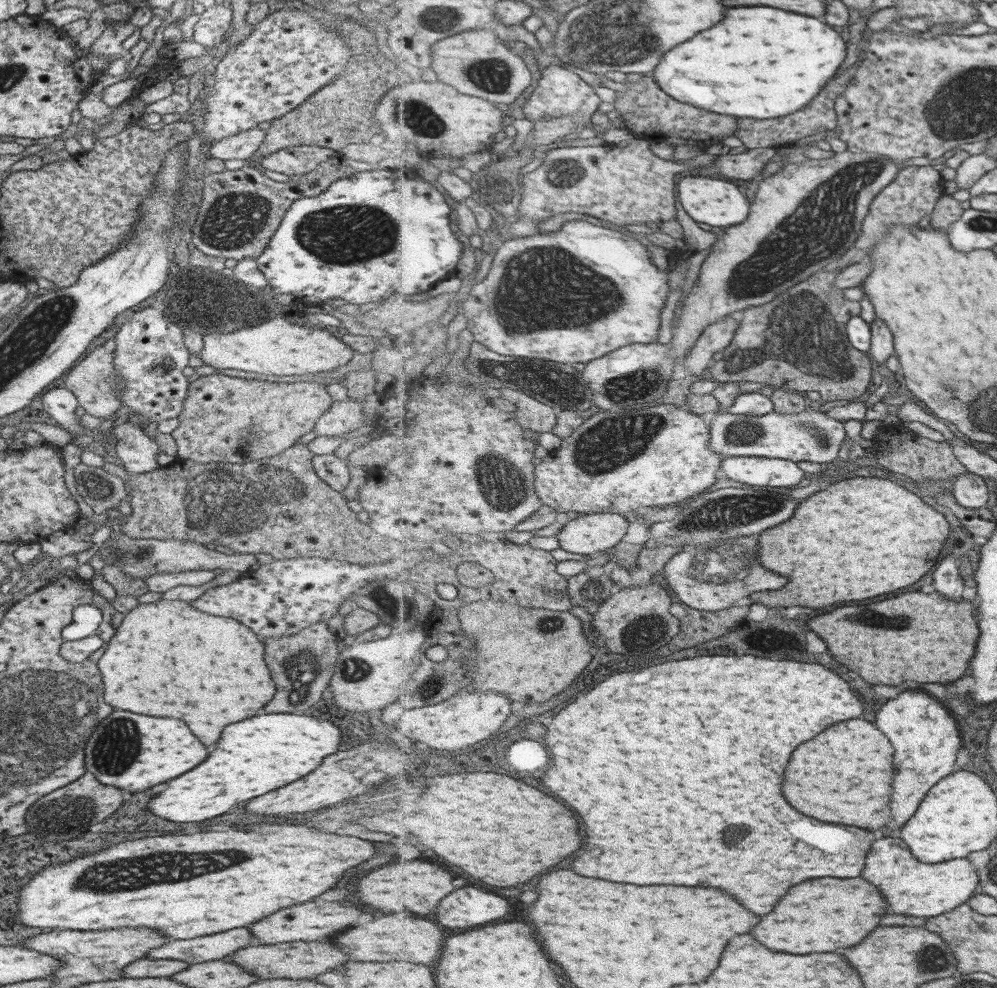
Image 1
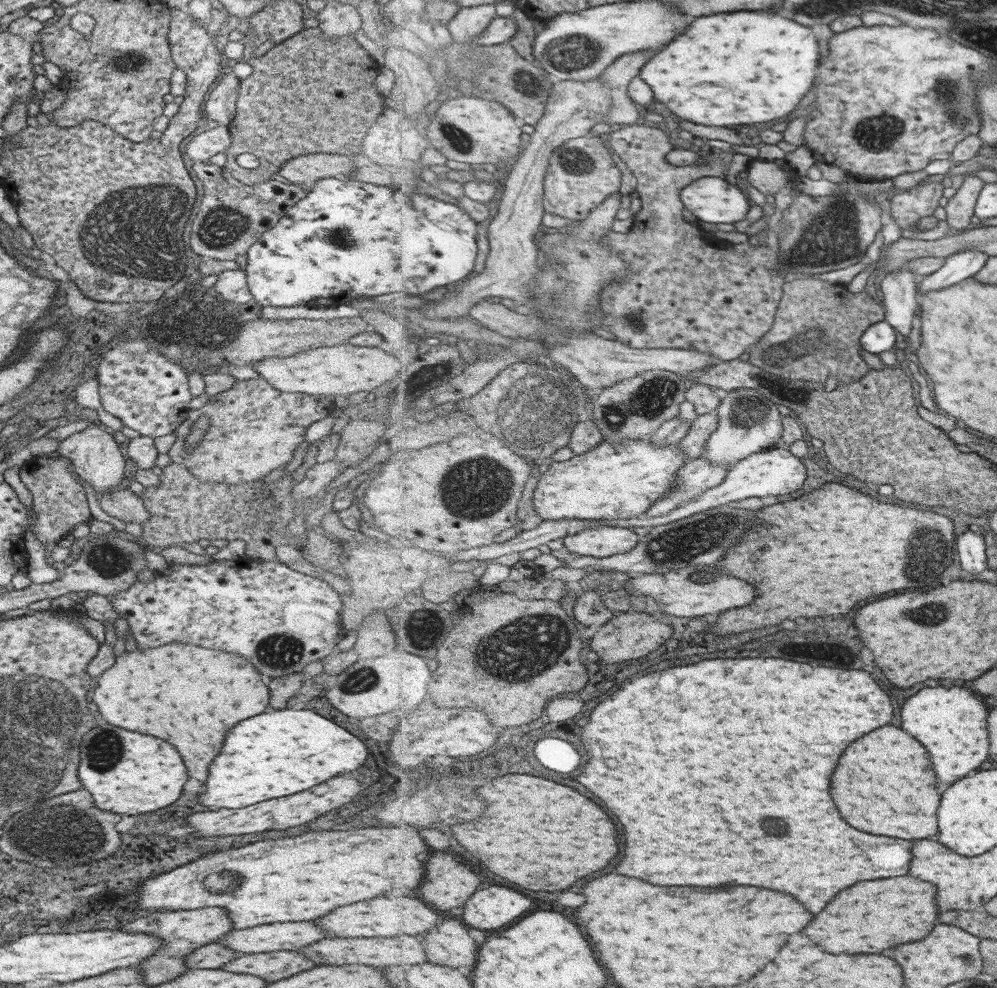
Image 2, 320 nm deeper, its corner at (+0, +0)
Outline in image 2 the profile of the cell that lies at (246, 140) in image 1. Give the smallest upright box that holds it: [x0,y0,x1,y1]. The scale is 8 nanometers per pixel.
[185,125,232,163]

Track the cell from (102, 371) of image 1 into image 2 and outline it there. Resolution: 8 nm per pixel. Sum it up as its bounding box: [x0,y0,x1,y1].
[57,423,124,498]

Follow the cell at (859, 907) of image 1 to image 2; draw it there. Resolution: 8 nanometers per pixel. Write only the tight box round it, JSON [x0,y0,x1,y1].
[805,876,939,954]

